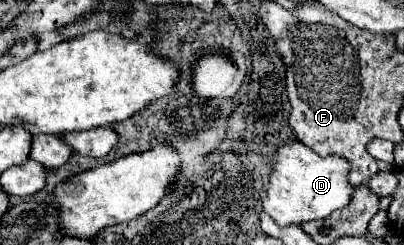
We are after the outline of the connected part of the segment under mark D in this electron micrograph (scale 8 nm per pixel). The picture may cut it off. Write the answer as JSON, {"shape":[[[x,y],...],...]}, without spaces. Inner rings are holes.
{"shape":[[[294,142],[276,152],[270,182],[266,184],[264,212],[270,214],[278,226],[300,226],[310,220],[324,220],[334,210],[350,204],[354,186],[348,182],[350,162],[340,156],[318,156],[308,146]]]}

